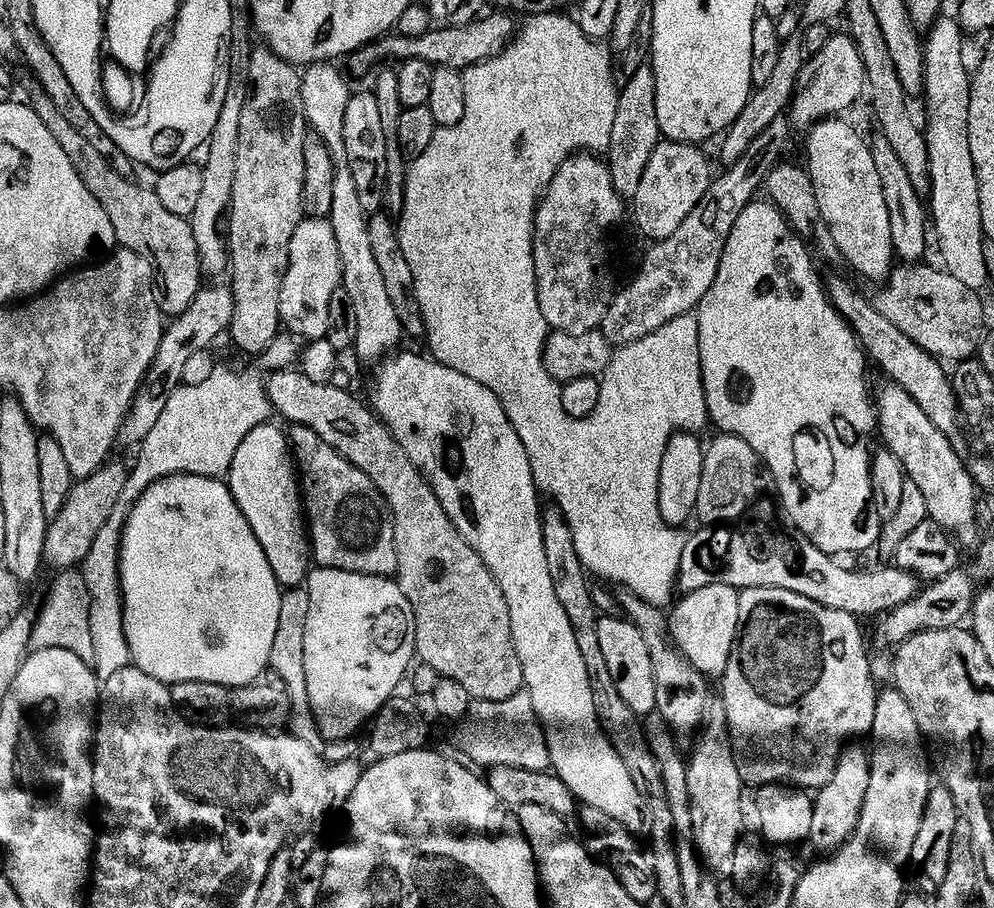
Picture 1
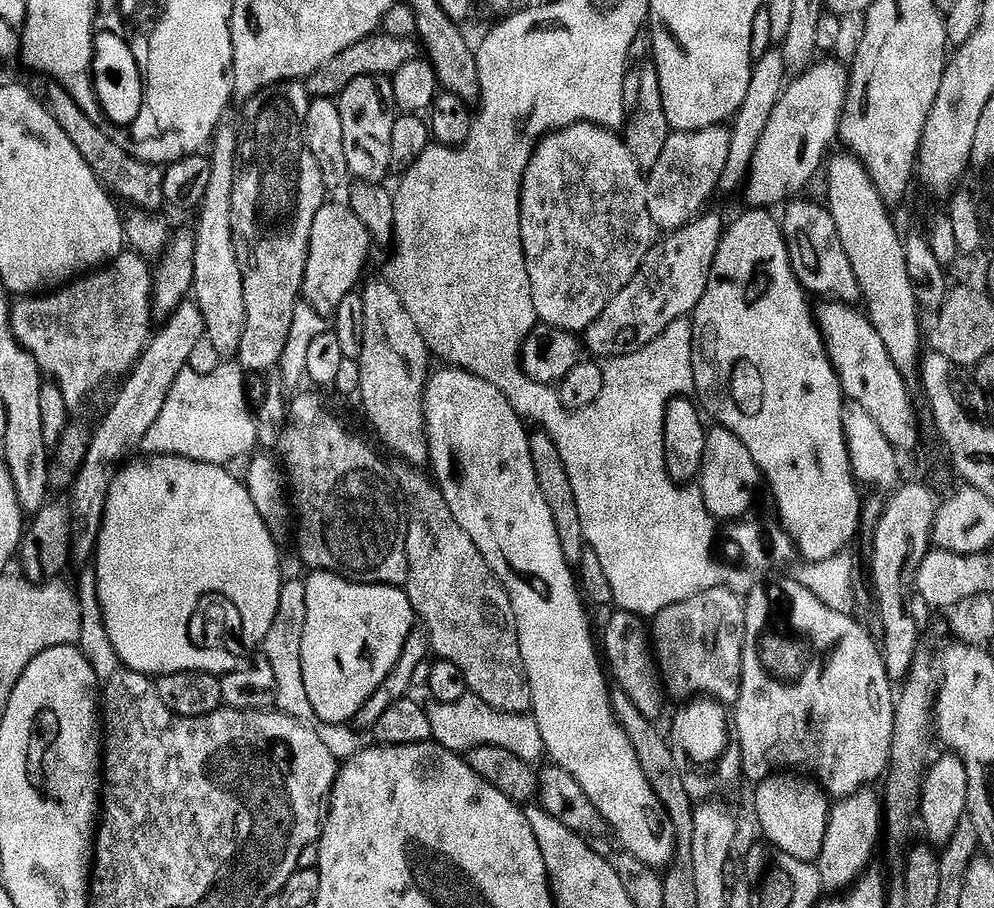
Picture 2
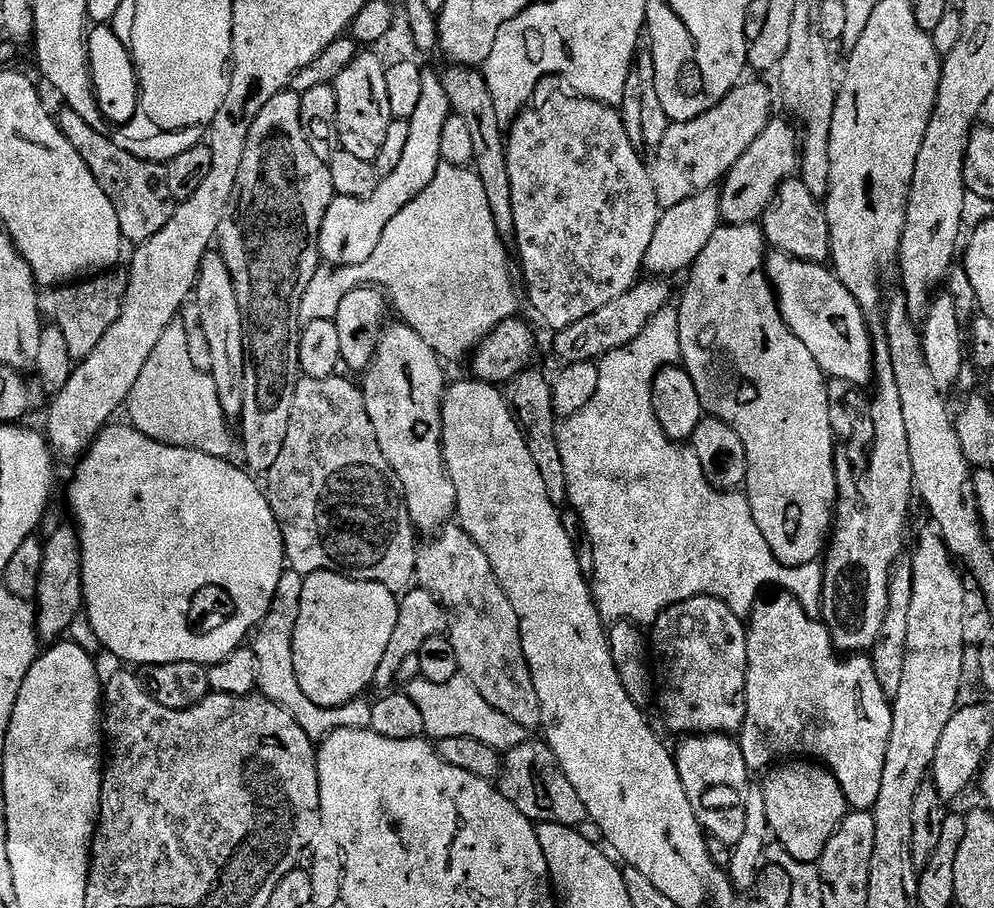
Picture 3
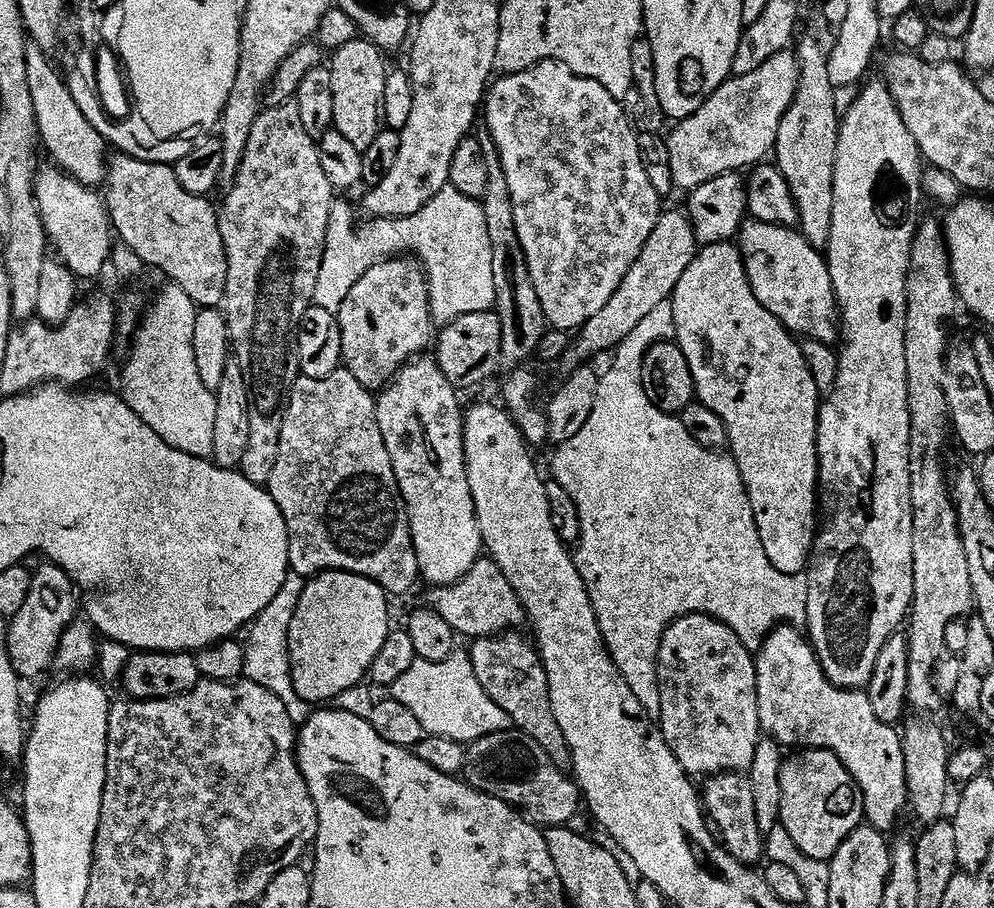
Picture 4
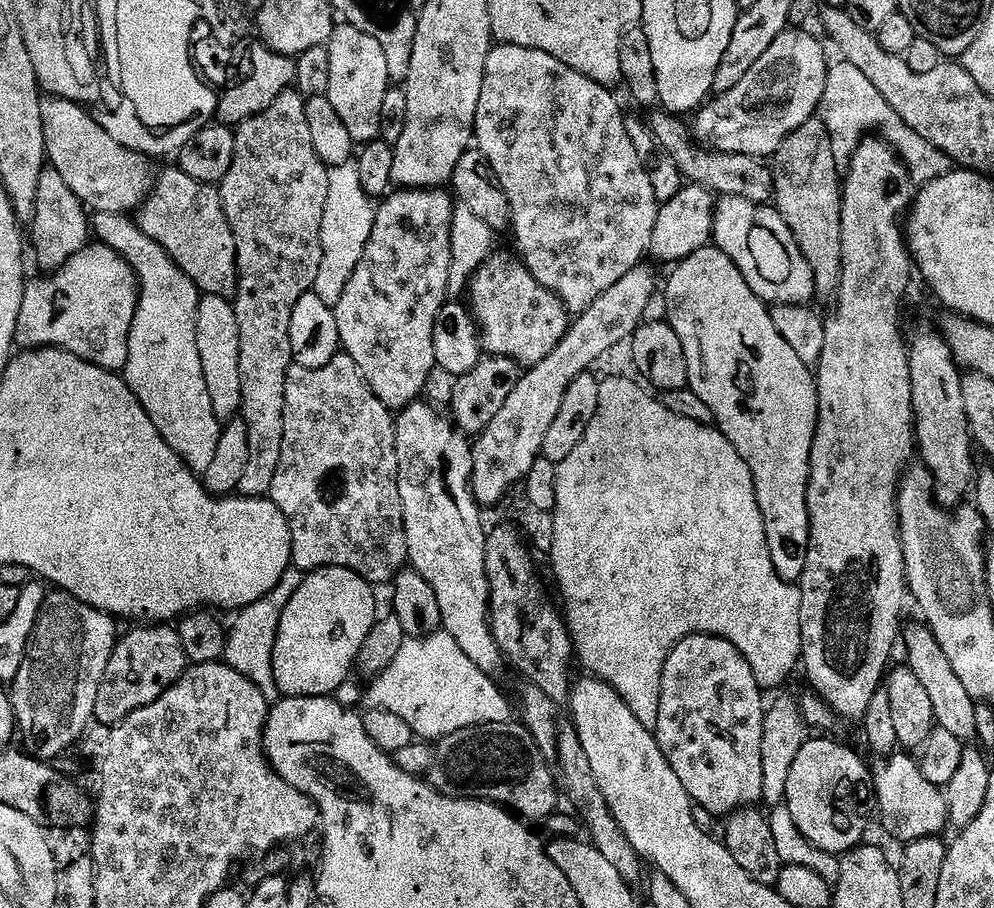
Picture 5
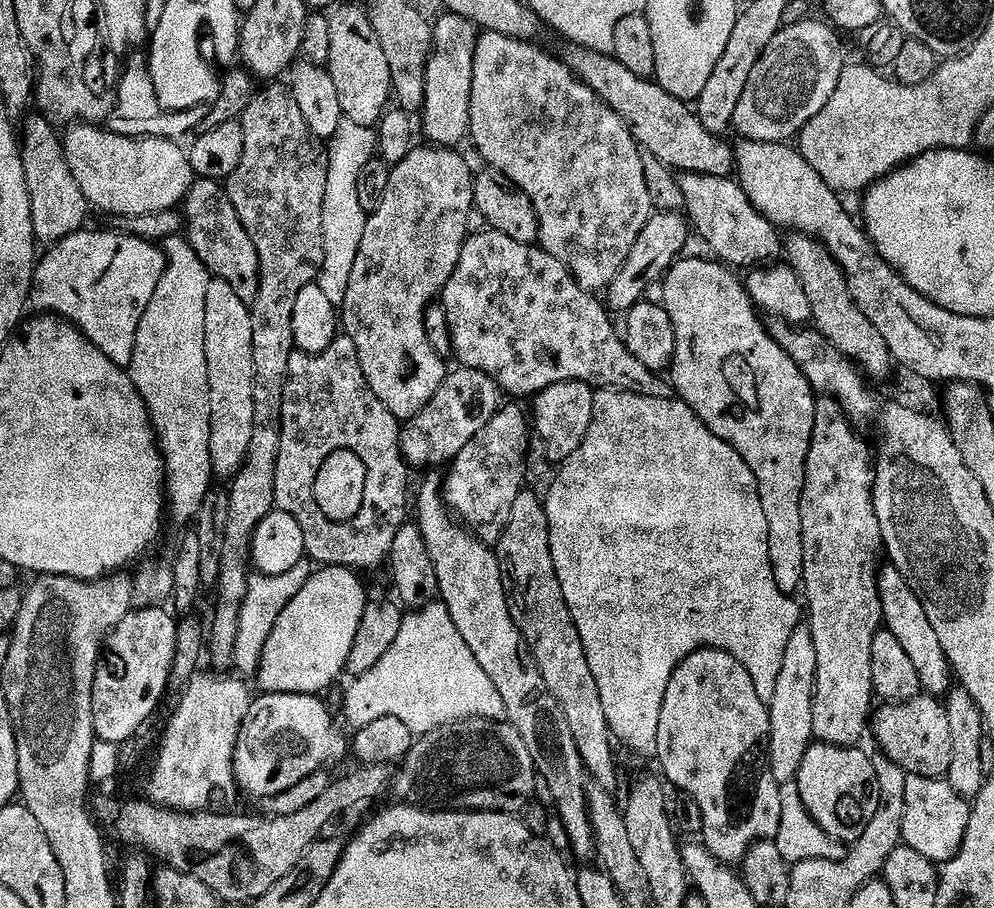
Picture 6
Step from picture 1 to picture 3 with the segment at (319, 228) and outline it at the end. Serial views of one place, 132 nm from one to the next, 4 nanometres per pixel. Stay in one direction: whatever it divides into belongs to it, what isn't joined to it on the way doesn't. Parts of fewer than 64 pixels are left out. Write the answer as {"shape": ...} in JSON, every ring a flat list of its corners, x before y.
{"shape":[[431,70,425,71,422,78,422,95,418,98,418,107,407,120,410,126,410,138,406,141,406,154,402,154,394,174,381,179,378,190,366,200,346,198,335,195,326,210,326,218,322,218,320,231,320,259,333,269,346,266,358,266,378,250,378,242,382,242,382,230,390,226,390,221,410,206,434,182,434,174,438,174,441,166,442,130,446,122,454,115,450,106,450,98,446,96,444,81]]}

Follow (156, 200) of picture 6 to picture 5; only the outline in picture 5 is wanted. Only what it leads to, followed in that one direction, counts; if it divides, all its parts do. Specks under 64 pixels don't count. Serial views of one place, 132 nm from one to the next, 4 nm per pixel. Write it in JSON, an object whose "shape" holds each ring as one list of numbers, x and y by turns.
{"shape":[[57,96,41,99,44,151,47,163,78,194,93,213,122,212,132,214,152,190,154,171,143,152,122,146,105,130,103,123,91,116,87,107]]}

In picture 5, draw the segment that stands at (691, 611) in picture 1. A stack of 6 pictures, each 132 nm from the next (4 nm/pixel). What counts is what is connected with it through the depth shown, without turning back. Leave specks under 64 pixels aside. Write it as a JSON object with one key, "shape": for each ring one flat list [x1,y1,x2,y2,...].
{"shape":[[687,636,674,646,670,658,666,658,666,666,662,670,662,694,658,702,658,726,654,729,654,735,666,762,678,774,682,781,682,786,686,794,691,798,693,805,697,809,705,808,712,816,727,818,739,808,751,808,759,805,764,799,762,794,762,730,764,729,764,714,766,711,766,700,764,704,765,693,758,686,754,678,754,670,750,670,750,662,742,658,742,654,733,644,726,642,717,636]]}

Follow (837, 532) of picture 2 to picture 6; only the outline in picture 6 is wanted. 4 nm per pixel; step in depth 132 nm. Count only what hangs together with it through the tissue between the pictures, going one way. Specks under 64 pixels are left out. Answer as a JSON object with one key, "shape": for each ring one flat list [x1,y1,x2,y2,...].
{"shape":[[681,258,673,264,668,275,662,281,662,289,664,288,664,297,662,303,666,311,670,314,670,322,674,322,674,334,676,335,676,353,672,359,672,367,670,369,670,383,674,389,675,395,684,401,686,406,690,406,690,410,694,410,694,414,700,419,715,436,722,438,722,442,726,442,732,447,742,458,742,462,746,462,746,466,750,466,750,474,754,474,754,478,758,482,758,494,762,498,762,510,766,514,766,526,770,526,770,566,774,570,774,582,778,582,778,590,782,590,790,598,795,597,801,591,804,574,803,574,803,554,802,554,802,494,804,479,806,478,807,455,810,454,811,435,814,432,814,410,818,403,817,393,812,391,810,382,802,374,802,370,794,362,794,358,790,358,790,354,786,354,786,350,782,350,782,346,778,346,778,342,773,338,771,331,764,328,765,321,762,319,761,313,748,296,748,289,742,283,735,271,731,267,725,266,715,259,708,260,688,260,689,258]]}

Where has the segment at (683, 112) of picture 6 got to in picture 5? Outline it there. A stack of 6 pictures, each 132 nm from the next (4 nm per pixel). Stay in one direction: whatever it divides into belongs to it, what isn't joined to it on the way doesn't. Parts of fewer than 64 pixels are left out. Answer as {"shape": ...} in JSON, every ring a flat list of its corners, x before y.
{"shape":[[663,110,650,120,652,137,659,142,660,147,674,158,678,170,684,175,685,181,701,184,703,188,717,197,737,196,746,198,746,202,768,204,773,199,774,178,771,167,761,157,747,156,746,154,726,154,714,152,701,146,694,139,693,133,683,124,679,115]]}

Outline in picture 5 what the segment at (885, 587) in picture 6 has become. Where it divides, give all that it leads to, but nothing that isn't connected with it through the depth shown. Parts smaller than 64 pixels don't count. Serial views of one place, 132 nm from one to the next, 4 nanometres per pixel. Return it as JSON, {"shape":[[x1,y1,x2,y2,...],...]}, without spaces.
{"shape":[[917,622,903,629,902,632,902,652,908,655,906,667,914,670,914,675,918,677,930,697,930,703,934,706,934,718,936,724,942,730,950,730,954,738,962,742,972,742,977,739,975,732,974,712,978,707,977,701,973,700,970,694,966,694,966,686,962,686,962,681,958,674,950,666,950,658,946,658,946,653,942,646,938,646,938,638,934,638,931,628,923,622]]}

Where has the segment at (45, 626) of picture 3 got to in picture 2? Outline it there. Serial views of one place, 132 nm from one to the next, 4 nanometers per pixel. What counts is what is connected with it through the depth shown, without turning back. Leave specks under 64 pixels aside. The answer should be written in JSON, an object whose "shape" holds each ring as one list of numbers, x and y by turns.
{"shape":[[196,303,180,304,165,320,168,321,161,328,159,325,158,331,149,339,135,366,119,385,120,393,117,394,116,401,109,406,108,413,101,418,96,433,94,431,91,433,86,458,71,486,72,500,70,499,68,510,72,519,70,556,75,563,76,560,80,564,86,563,87,560,89,563,93,559,96,538,100,534,100,526,104,519,104,503,108,501,108,488,112,485,112,479,125,461,133,455,131,452,143,445,146,434,150,432,150,426,154,426,158,414,162,412,162,406,166,404,170,386,174,386,178,374,187,369,188,359,190,353,194,351,194,346,198,346,198,342,205,340,203,316]]}

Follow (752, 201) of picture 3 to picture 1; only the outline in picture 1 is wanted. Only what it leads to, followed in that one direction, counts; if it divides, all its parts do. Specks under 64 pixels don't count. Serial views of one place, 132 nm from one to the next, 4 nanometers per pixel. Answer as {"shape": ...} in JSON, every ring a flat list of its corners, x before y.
{"shape":[[832,34,826,46,822,47,805,63,800,81,790,105,790,119,797,129,807,130,813,124,829,118,840,118,847,108,852,108,865,95,866,70,858,46,847,34]]}

